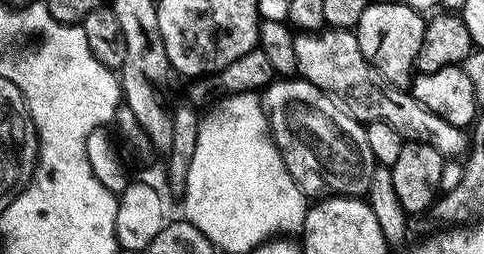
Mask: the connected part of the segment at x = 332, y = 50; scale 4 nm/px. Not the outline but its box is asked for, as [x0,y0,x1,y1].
[295,29,465,157]

